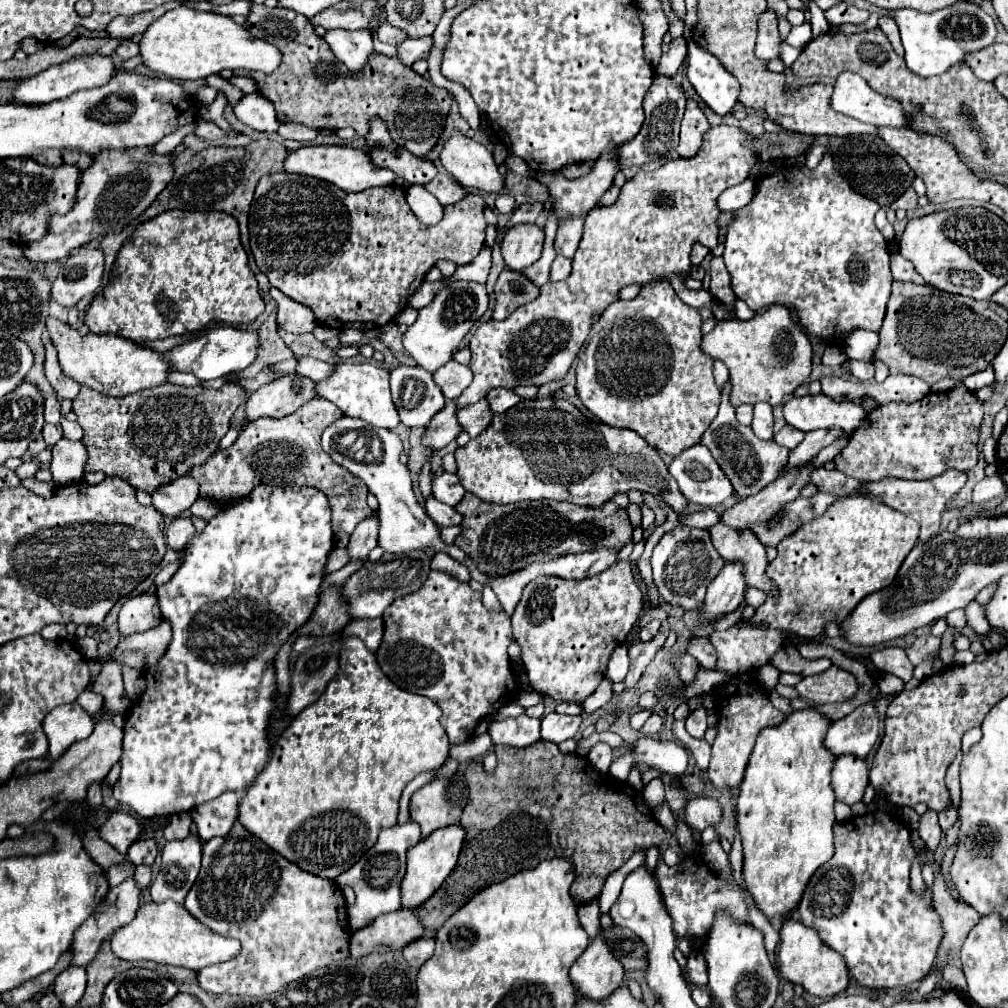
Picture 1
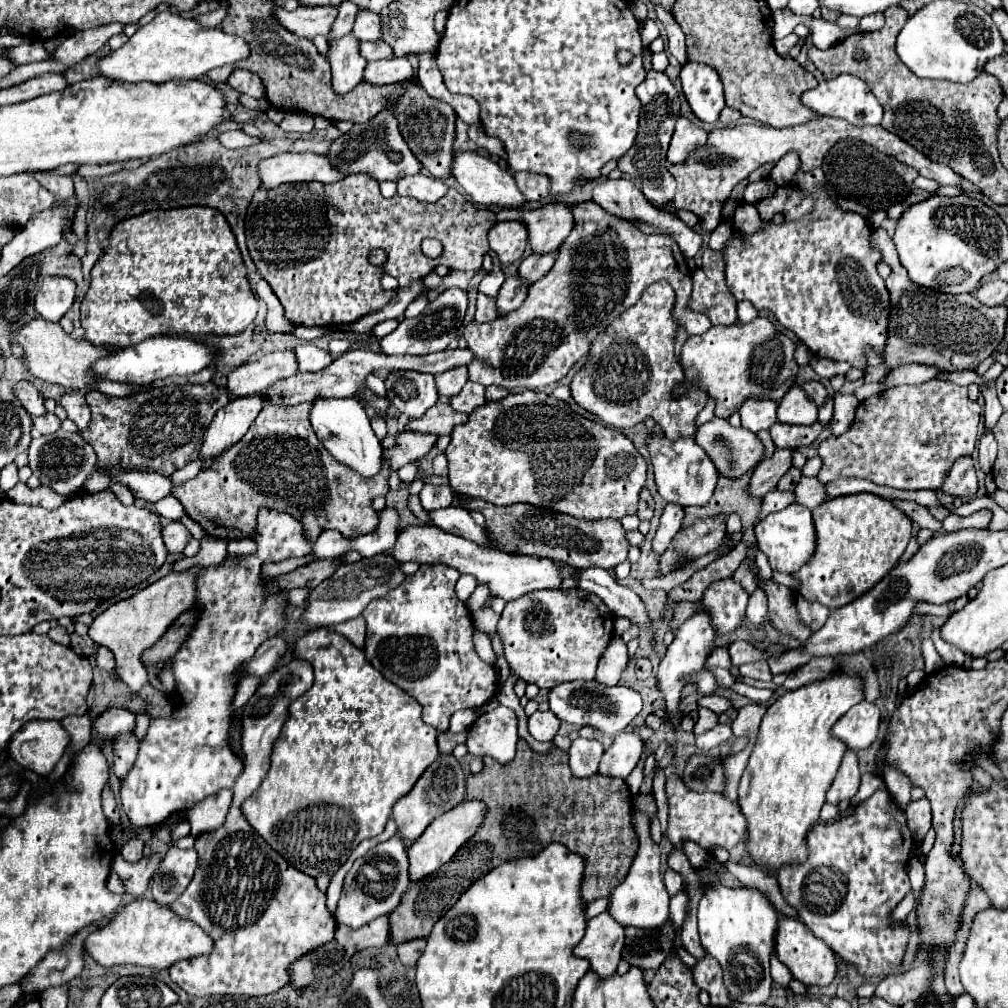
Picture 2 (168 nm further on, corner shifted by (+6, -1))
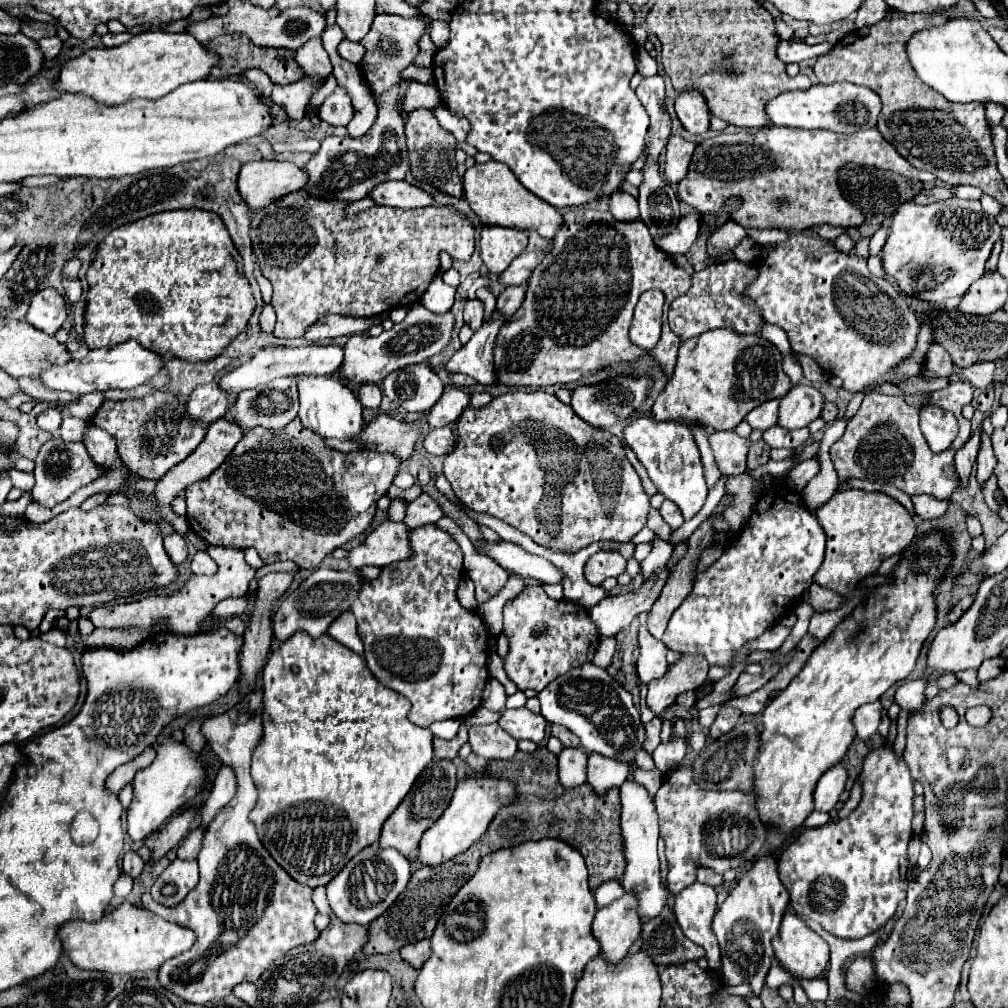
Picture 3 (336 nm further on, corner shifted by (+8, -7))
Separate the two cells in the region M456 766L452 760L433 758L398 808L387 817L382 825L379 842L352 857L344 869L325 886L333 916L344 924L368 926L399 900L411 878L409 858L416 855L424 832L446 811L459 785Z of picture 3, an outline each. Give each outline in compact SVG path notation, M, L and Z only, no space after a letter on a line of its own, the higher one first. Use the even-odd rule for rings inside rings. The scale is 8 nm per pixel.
M433 758L433 761L420 773L412 790L382 825L379 837L380 846L396 849L406 858L416 855L419 841L421 841L424 832L427 832L446 811L457 785L459 785L456 766L452 760Z
M376 844L364 848L352 857L347 865L325 886L329 907L333 916L344 924L371 925L383 916L399 896L407 889L411 878L409 858L393 848L383 848Z

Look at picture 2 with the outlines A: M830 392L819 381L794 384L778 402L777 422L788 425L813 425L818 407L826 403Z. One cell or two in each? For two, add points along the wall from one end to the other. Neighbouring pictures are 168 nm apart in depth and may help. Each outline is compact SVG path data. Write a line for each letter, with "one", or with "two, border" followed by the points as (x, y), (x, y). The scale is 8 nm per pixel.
A: two, border (801, 385), (809, 396), (817, 407)

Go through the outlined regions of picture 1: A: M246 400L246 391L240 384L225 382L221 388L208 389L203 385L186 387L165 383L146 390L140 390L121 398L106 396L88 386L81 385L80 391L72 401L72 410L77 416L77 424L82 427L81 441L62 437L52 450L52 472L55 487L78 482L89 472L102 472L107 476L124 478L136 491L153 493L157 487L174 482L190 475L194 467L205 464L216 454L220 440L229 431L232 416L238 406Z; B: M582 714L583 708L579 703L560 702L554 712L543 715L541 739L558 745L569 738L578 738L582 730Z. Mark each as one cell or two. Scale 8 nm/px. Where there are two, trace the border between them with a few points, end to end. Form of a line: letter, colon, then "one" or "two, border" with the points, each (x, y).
A: two, border (81, 441), (87, 456), (82, 468), (84, 474)
B: two, border (554, 711), (562, 714), (581, 715)

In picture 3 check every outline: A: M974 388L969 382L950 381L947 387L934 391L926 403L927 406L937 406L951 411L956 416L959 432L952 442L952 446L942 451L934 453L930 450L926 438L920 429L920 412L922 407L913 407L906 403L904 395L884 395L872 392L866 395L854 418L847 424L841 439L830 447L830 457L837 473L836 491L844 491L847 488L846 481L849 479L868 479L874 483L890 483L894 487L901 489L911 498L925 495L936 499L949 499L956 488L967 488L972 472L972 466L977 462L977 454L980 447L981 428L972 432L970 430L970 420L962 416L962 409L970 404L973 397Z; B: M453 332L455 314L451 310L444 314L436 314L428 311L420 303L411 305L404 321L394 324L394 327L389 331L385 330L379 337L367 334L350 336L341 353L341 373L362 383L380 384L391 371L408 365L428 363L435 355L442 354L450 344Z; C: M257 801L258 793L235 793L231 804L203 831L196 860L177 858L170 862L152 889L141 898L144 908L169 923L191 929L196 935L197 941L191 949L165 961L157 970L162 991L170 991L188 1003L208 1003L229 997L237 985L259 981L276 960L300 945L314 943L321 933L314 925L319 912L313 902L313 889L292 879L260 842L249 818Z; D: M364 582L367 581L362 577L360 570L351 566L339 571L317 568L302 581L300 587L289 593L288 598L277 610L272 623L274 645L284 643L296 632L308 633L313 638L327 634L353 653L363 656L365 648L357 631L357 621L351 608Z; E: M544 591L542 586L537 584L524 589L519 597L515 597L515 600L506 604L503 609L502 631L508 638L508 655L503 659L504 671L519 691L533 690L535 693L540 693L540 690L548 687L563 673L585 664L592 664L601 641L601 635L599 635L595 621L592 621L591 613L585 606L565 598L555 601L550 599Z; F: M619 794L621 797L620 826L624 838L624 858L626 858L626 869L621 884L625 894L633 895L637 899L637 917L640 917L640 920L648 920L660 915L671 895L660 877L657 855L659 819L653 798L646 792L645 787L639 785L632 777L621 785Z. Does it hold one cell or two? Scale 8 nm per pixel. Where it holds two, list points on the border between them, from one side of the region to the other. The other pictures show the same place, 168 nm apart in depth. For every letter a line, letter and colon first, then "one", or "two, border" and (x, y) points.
A: two, border (973, 432), (954, 454), (954, 467), (959, 487)
B: one
C: two, border (196, 860), (197, 882), (176, 904), (162, 904), (153, 898), (149, 891)
D: two, border (350, 611), (347, 610), (340, 615), (327, 628), (327, 633)
E: one
F: one

